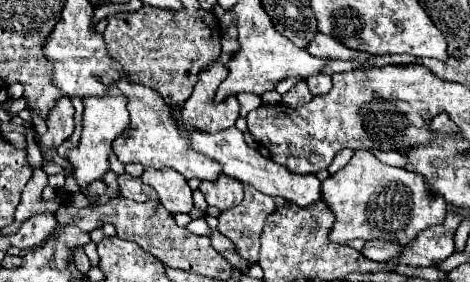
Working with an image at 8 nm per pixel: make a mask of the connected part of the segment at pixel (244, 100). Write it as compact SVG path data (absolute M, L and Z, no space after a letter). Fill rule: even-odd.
M241 93L237 96L241 108L239 108L239 114L241 116L247 116L251 110L255 110L257 106L261 106L261 98L259 96L253 96L251 93Z

